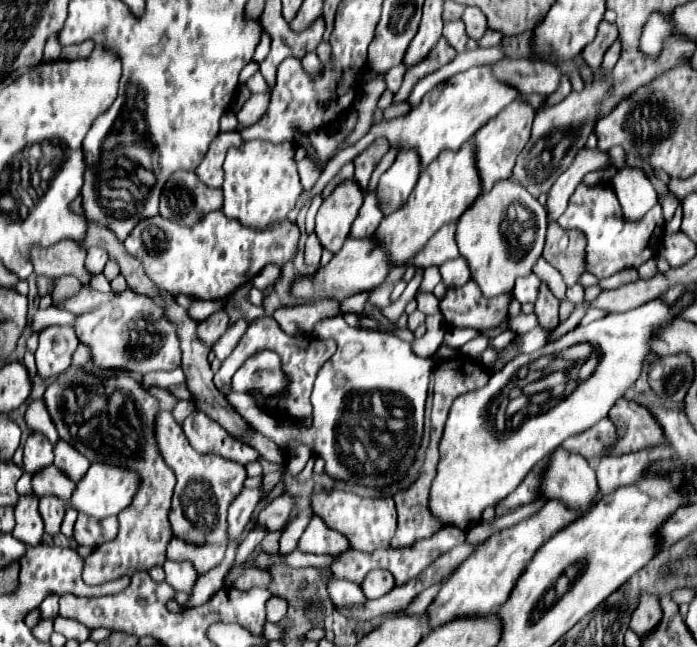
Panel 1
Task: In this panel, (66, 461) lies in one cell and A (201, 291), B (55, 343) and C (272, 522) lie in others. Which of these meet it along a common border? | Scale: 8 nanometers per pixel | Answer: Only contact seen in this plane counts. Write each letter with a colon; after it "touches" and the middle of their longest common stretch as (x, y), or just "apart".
A: apart
B: apart
C: apart

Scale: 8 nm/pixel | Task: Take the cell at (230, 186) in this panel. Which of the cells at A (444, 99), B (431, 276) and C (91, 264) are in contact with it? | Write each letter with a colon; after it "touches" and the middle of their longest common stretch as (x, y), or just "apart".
A: touches (295, 205)
B: apart
C: apart

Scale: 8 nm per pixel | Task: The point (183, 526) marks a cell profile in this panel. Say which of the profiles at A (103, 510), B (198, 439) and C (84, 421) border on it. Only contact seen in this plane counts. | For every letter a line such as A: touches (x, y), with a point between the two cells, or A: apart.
A: apart
B: touches (208, 453)
C: touches (166, 464)

